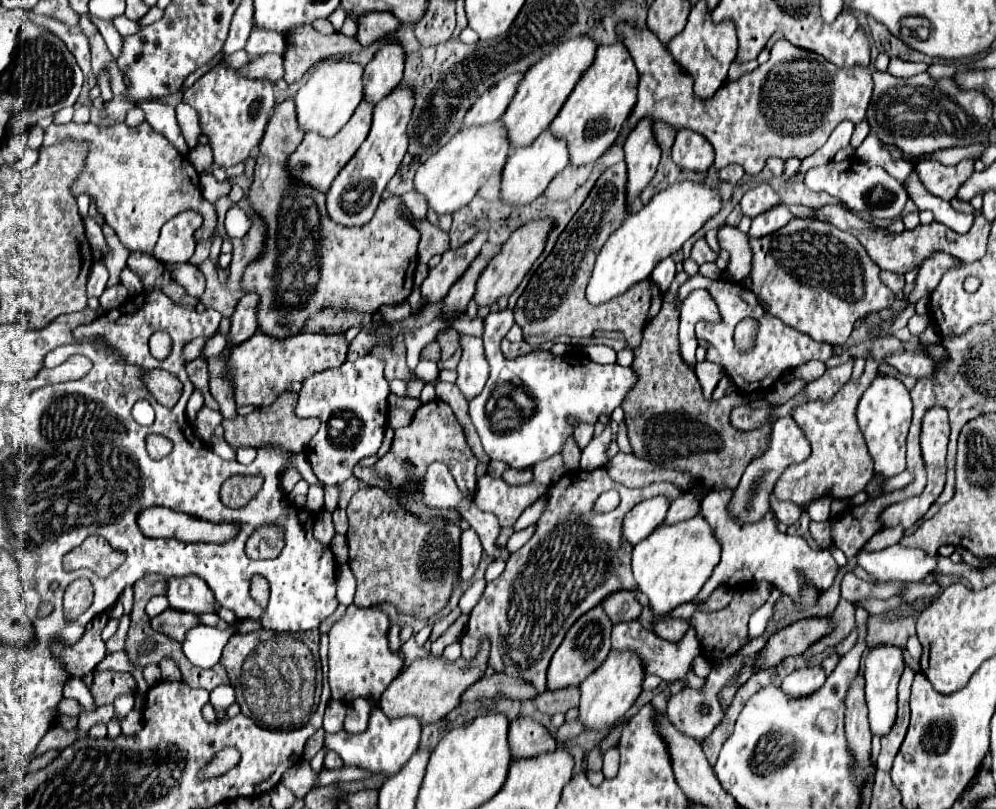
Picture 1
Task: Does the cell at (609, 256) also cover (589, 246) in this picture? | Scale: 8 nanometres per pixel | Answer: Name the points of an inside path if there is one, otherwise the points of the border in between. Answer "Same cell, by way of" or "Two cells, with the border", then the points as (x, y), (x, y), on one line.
Two cells, with the border (625, 220), (602, 246), (586, 289)

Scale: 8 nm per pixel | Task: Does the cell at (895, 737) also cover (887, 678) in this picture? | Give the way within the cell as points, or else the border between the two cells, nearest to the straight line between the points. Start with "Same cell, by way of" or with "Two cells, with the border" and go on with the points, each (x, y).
Two cells, with the border (881, 737), (888, 735), (888, 732), (892, 730), (892, 726), (894, 726), (895, 724), (897, 718), (897, 691), (902, 674), (904, 673), (906, 666)

